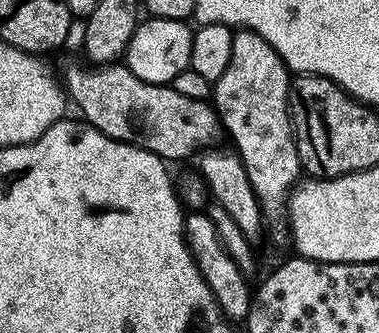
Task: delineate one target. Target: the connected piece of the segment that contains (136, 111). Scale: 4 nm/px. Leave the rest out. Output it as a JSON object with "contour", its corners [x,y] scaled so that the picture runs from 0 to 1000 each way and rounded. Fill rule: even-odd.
{"contour":[[[266,192],[235,207],[245,210],[187,201],[172,222],[172,246],[166,234],[166,267],[179,303],[214,327],[211,351],[306,426],[369,438],[417,462],[427,480],[507,477],[522,456],[559,441],[573,411],[586,411],[583,357],[549,303],[504,300],[504,288],[462,276],[446,252],[414,258],[367,240],[327,192]]]}

